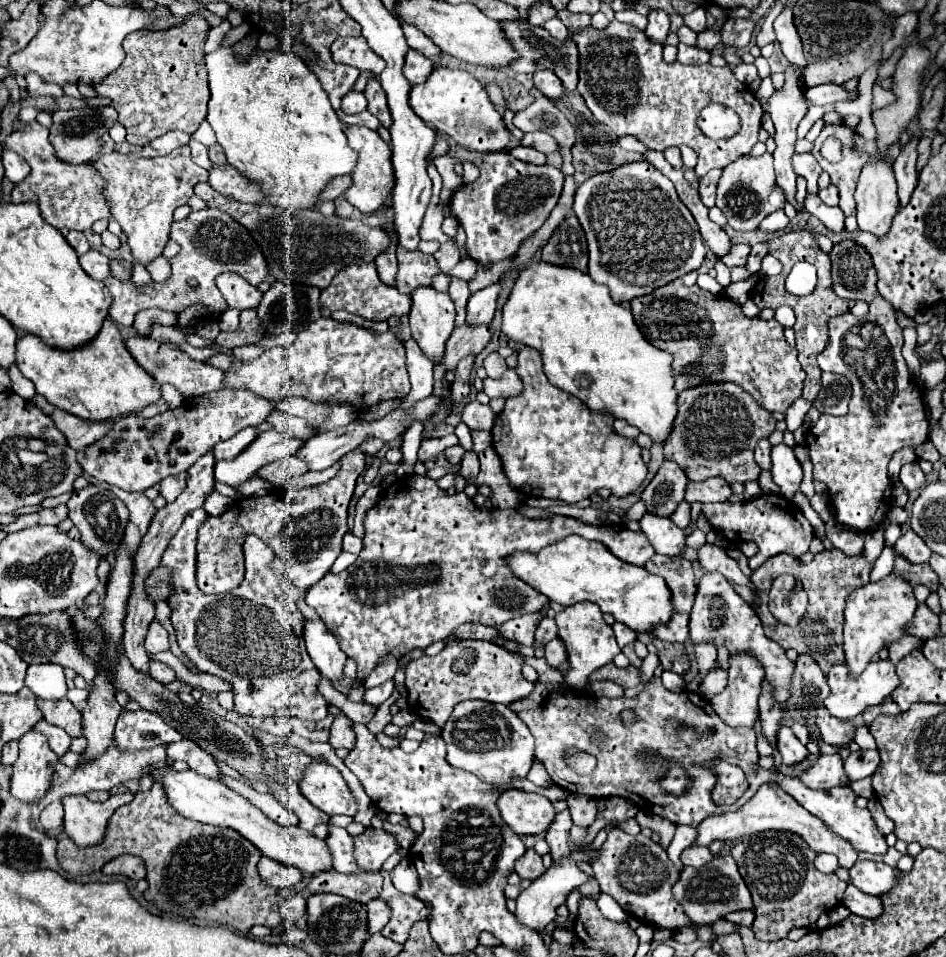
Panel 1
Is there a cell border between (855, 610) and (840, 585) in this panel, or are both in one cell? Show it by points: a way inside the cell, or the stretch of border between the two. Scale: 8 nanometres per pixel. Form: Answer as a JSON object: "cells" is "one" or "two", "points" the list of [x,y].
{"cells":"two","points":[[844,664],[843,626],[846,601],[850,593],[857,591],[870,582]]}

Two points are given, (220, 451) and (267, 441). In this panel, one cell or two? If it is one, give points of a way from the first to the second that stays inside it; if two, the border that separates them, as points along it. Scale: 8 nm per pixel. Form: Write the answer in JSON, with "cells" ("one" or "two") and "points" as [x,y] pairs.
{"cells":"two","points":[[216,460],[232,460],[236,458],[253,440],[257,439],[259,433]]}

